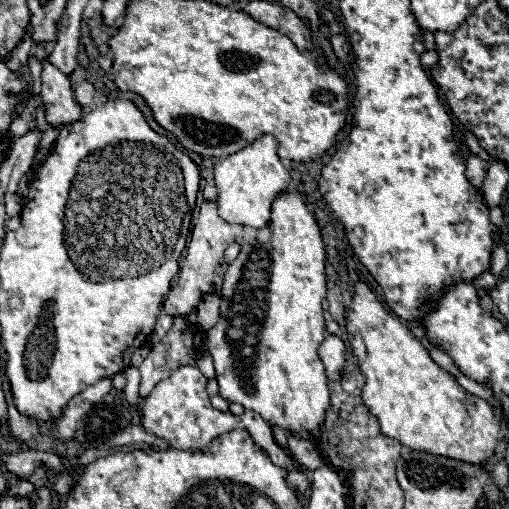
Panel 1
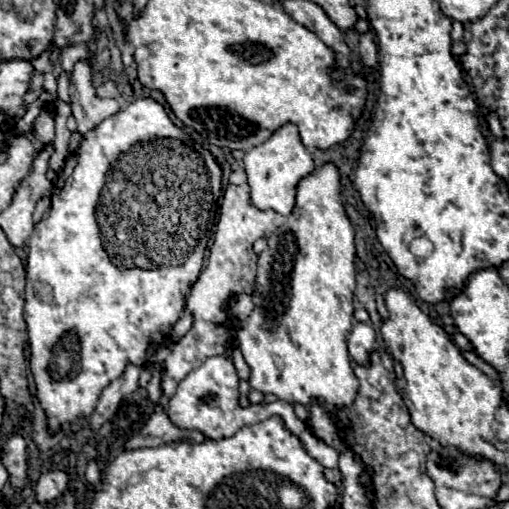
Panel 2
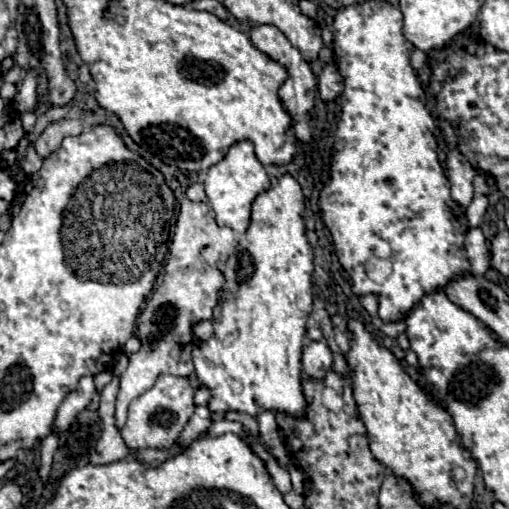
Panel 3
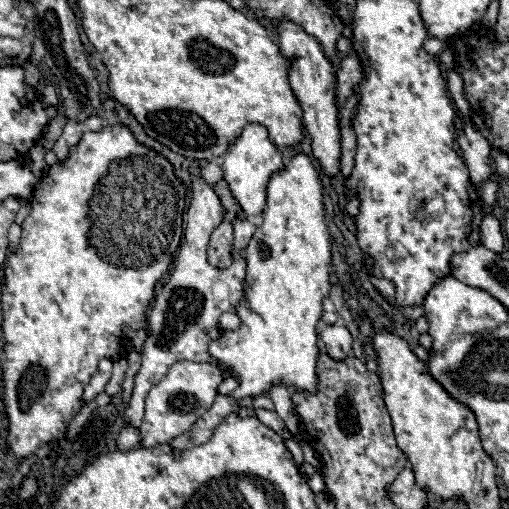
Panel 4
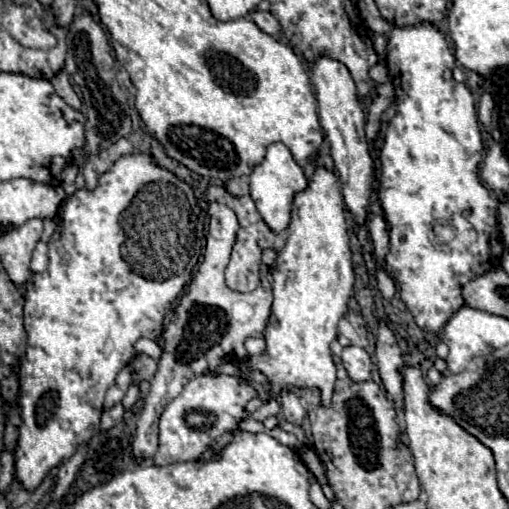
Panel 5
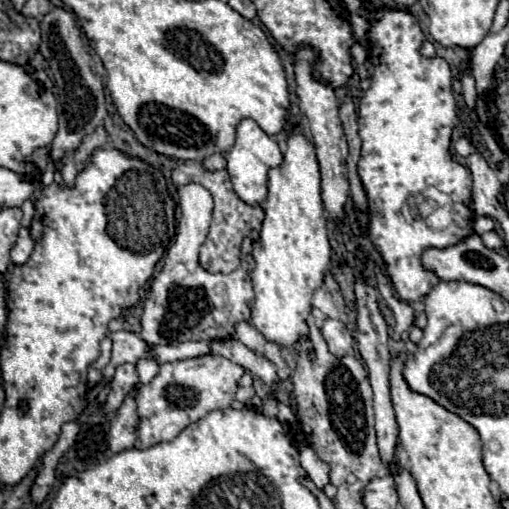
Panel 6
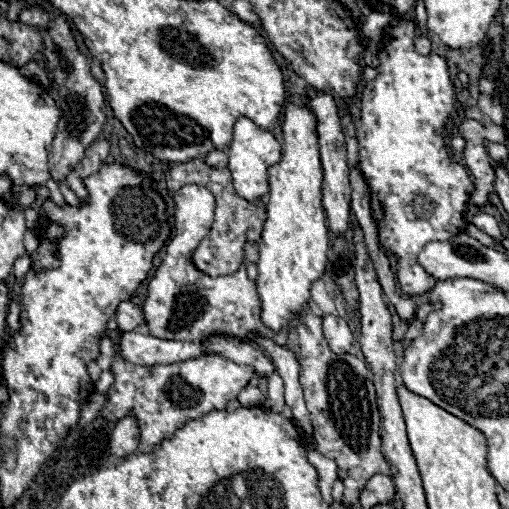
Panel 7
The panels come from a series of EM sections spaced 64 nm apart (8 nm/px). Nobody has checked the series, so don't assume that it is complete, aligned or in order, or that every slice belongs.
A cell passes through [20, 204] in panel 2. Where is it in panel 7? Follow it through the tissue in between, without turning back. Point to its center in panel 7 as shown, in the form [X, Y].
[7, 247]

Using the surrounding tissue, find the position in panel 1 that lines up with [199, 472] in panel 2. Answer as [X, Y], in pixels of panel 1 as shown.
[170, 479]

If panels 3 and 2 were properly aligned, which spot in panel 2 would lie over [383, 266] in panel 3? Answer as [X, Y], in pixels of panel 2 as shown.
[427, 243]

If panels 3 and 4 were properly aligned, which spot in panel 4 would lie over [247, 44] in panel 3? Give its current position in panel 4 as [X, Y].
[262, 31]

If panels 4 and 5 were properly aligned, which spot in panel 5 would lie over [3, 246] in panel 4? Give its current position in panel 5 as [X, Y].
[25, 259]

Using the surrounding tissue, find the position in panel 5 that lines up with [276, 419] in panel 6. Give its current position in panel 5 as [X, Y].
[294, 442]

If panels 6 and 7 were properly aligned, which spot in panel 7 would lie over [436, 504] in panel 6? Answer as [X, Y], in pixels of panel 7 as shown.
[439, 502]

